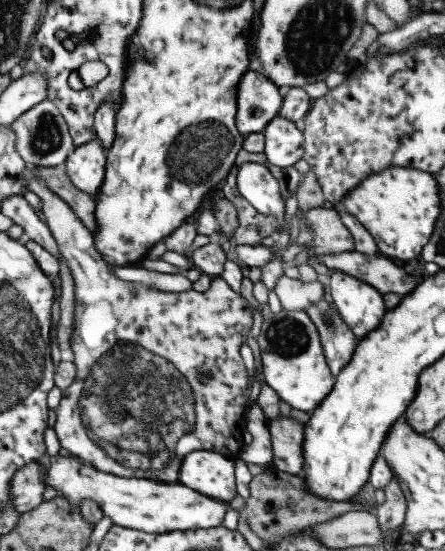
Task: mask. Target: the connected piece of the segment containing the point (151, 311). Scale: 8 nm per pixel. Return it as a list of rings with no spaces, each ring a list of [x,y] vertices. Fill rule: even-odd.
[[[32,173],[32,177],[28,177],[25,190],[40,197],[40,209],[45,216],[45,225],[51,232],[58,252],[68,267],[74,289],[69,348],[74,355],[72,363],[76,372],[72,384],[61,391],[59,405],[55,410],[56,423],[52,428],[57,436],[60,448],[64,448],[77,458],[81,458],[96,470],[108,474],[124,478],[164,480],[164,482],[176,482],[182,457],[193,450],[209,450],[221,454],[231,461],[236,460],[237,454],[244,445],[242,434],[246,432],[246,412],[250,410],[249,406],[255,403],[250,401],[251,403],[246,405],[246,400],[249,399],[248,380],[239,354],[240,345],[246,342],[250,326],[252,326],[252,308],[246,299],[234,292],[219,276],[211,277],[209,287],[204,292],[197,292],[193,289],[184,292],[164,292],[149,289],[142,283],[120,280],[112,274],[109,265],[102,260],[101,254],[95,249],[93,233],[84,228],[82,222],[75,217],[73,210],[63,200],[60,200],[56,194],[50,192],[44,186],[43,180],[37,176],[37,173]],[[120,341],[132,342],[150,353],[166,359],[174,366],[174,369],[178,370],[182,377],[186,378],[186,382],[194,393],[194,430],[177,440],[174,456],[160,470],[140,470],[119,465],[114,459],[106,456],[102,449],[90,440],[80,420],[78,399],[80,399],[80,393],[82,393],[84,378],[90,373],[90,366],[93,366],[94,361],[100,359],[102,354],[106,353],[106,350],[113,349],[113,346]]]

